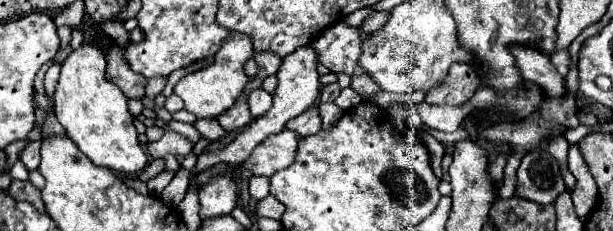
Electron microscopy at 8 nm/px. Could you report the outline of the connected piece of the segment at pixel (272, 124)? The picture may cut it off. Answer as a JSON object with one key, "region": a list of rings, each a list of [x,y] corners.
{"region":[[[311,45],[299,47],[299,51],[293,51],[293,53],[289,55],[289,59],[283,61],[283,65],[281,65],[279,71],[277,71],[279,85],[277,85],[277,89],[275,89],[275,93],[273,93],[273,105],[271,105],[271,109],[269,109],[265,115],[253,119],[253,121],[251,121],[243,131],[239,131],[239,133],[235,135],[235,139],[233,139],[229,145],[225,145],[219,153],[215,153],[215,151],[211,151],[211,153],[203,151],[203,153],[199,155],[199,159],[197,159],[195,169],[197,169],[197,171],[205,171],[205,169],[209,169],[209,167],[213,167],[215,163],[221,163],[221,161],[227,163],[227,165],[231,165],[231,167],[237,167],[239,163],[243,163],[243,159],[247,159],[247,155],[253,151],[253,147],[257,147],[257,145],[259,145],[261,141],[265,141],[269,135],[279,133],[289,119],[293,119],[293,117],[297,117],[299,113],[303,113],[305,109],[309,109],[309,107],[317,101],[319,89],[321,89],[319,73],[317,73],[315,65],[317,65],[317,55],[315,55],[315,51],[313,51]]]}

